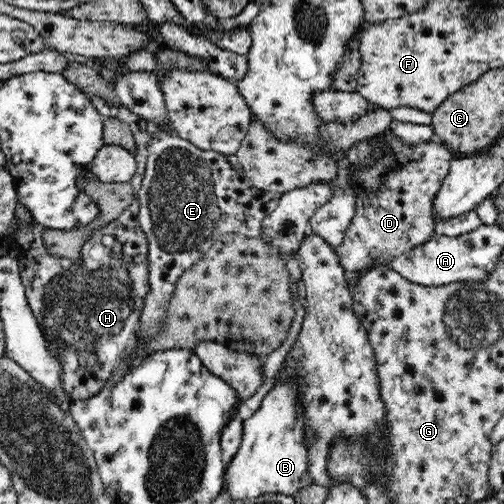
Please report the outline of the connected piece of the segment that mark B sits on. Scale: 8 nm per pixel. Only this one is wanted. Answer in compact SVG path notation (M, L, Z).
M285 378L275 381L272 390L262 395L262 406L244 421L239 449L225 467L222 480L228 501L242 502L266 493L294 496L300 488L312 484L307 473L303 424L297 408L295 386L291 386Z

